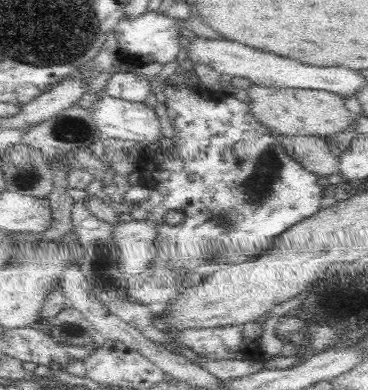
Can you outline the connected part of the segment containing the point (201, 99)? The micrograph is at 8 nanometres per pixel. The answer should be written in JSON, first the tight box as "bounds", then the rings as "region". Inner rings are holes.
{"bounds":[128,85,326,271],"region":[[[184,85],[177,86],[176,88],[166,88],[166,90],[163,90],[163,93],[166,96],[166,112],[171,122],[171,126],[174,129],[172,138],[174,141],[172,158],[166,158],[164,154],[160,154],[158,168],[156,168],[156,158],[154,158],[154,160],[148,160],[148,164],[146,164],[144,172],[140,174],[140,178],[142,178],[144,186],[150,189],[150,196],[145,201],[133,203],[128,218],[130,220],[156,223],[156,228],[154,228],[156,229],[154,247],[156,247],[158,254],[153,261],[154,264],[158,264],[158,268],[188,269],[188,271],[190,271],[191,268],[195,269],[196,267],[200,267],[209,260],[207,259],[208,255],[206,253],[208,247],[218,250],[215,258],[211,260],[215,265],[227,263],[238,264],[252,257],[258,257],[259,252],[265,252],[265,249],[271,245],[272,239],[275,236],[286,232],[288,228],[294,226],[297,222],[303,221],[306,217],[311,217],[322,208],[320,202],[326,191],[322,186],[318,185],[319,176],[312,173],[312,171],[304,169],[300,163],[296,162],[296,159],[292,159],[292,157],[286,153],[284,147],[282,147],[282,143],[277,139],[278,134],[262,125],[262,123],[252,115],[252,107],[250,107],[248,101],[240,101],[235,97],[232,97],[232,95],[224,94],[222,92],[219,94],[214,92],[206,93],[203,90],[198,92],[198,90],[190,90],[190,88]],[[172,210],[178,210],[178,212],[184,214],[183,221],[175,226],[168,225],[164,222],[164,216],[166,216],[167,212],[172,212]]]}

